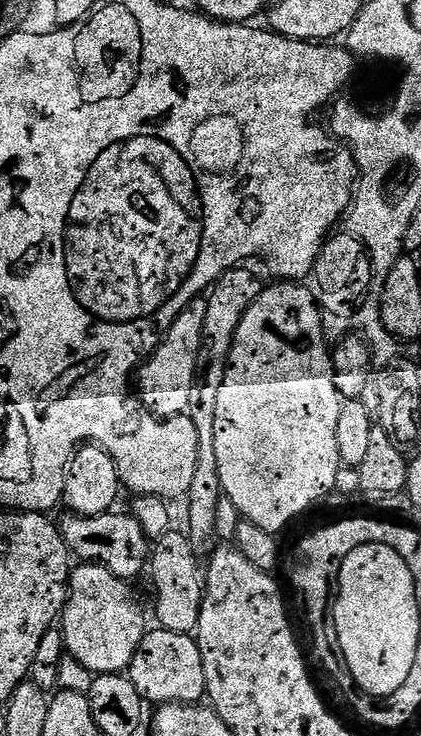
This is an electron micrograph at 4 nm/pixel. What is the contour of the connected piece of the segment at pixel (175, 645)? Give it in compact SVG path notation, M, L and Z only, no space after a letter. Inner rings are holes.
M157 627L156 632L149 631L145 635L144 641L140 644L140 649L136 651L136 656L130 665L130 678L134 686L144 697L145 701L153 705L161 704L194 704L205 699L208 682L206 680L206 670L204 669L204 655L200 652L200 645L187 632L172 632L169 628Z

